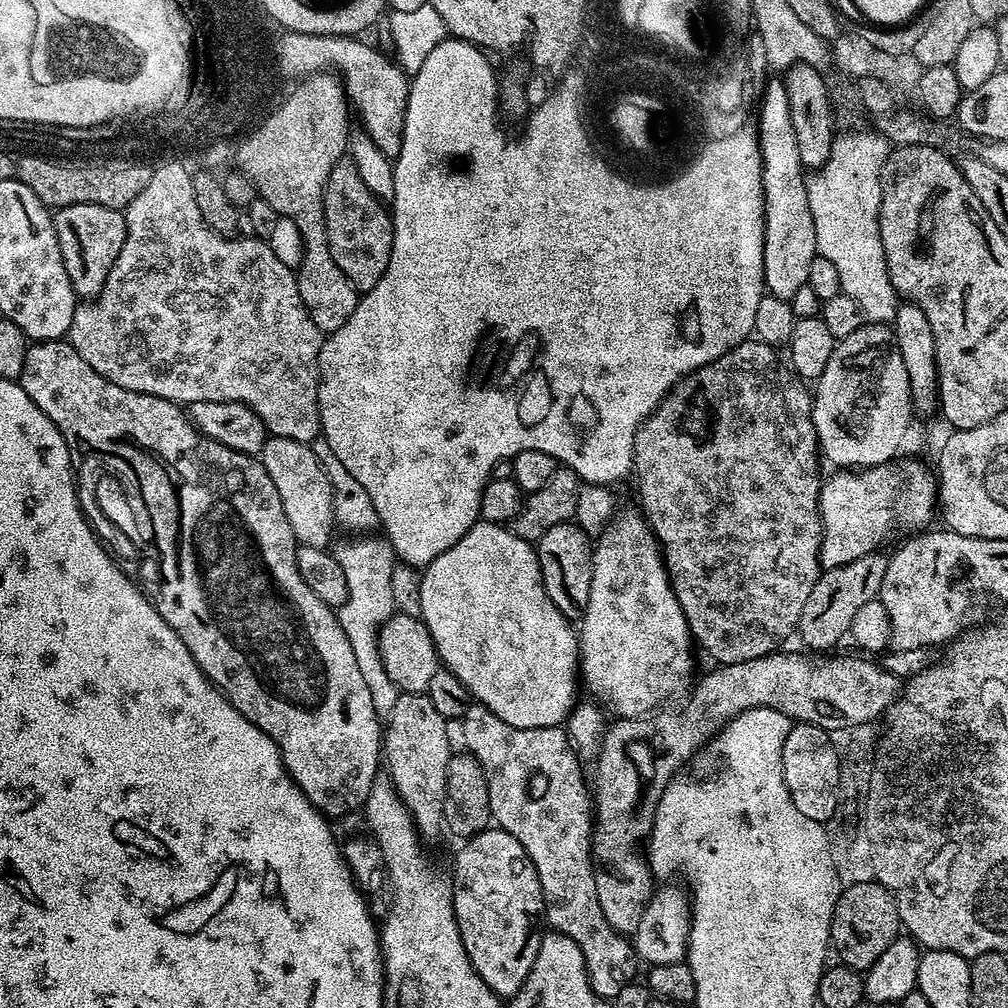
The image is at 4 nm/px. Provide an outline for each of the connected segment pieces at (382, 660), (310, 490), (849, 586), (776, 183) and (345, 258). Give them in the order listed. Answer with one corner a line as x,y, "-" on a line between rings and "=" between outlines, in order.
360,534
352,539
356,540
348,540
345,544
340,545
337,543
334,548
336,560
342,566
342,574
346,574
346,586
348,587
348,597
346,602
342,602
338,615
342,630
346,630
346,638
354,650
354,658
358,661
358,671
362,673
362,679
366,681
366,686
370,689
370,698
374,698
376,715
384,718
387,717
390,710
394,710
394,702
401,694
400,689
394,686
394,682
390,682
389,665
386,663
385,653
384,656
380,653
379,644
380,623
383,620
385,622
391,621
394,616
394,594
390,590
390,574
394,563
394,553
387,539
381,538
379,535
=
269,435
258,459
266,474
270,474
270,482
274,482
278,498
282,498
282,510
286,510
286,518
290,522
290,530
294,530
297,545
328,548
333,543
334,529
331,483
311,447
294,438
=
877,550
854,562
821,571
814,590
810,590
810,598
806,598
806,606
802,606
798,625
798,636
804,639
806,647
830,648
851,633
854,614
858,614
859,608
866,606
866,602
879,597
888,565
888,556
882,553
=
779,77
772,79
762,94
756,133
763,160
765,291
790,302
795,291
808,282
810,265
817,255
817,244
814,220
808,205
806,172
801,166
798,142
795,140
789,98
784,81
=
345,158
330,170
330,178
326,182
324,191
324,217
326,218
326,238
330,246
330,255
334,257
334,262
338,262
338,270
350,278
350,282
355,286
357,293
368,292
386,274
386,266
390,266
390,250
394,242
392,233
392,218
385,201
379,200
377,196
358,178
358,170
353,166
351,159

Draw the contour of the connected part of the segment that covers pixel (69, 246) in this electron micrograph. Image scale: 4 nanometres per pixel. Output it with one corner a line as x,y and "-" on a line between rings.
75,204
62,206
52,212
52,225
62,250
62,262
77,297
99,296
118,254
128,237
128,222
125,213
118,208
107,208
97,204

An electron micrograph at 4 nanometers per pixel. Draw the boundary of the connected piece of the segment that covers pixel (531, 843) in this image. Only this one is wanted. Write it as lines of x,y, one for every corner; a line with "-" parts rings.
472,702
462,717
463,724
463,747
478,758
486,774
492,820
522,842
530,862
534,862
534,870
538,870
544,899
543,915
547,923
549,920
555,931
578,942
594,994
609,1002
615,1000
626,985
637,979
638,957
633,941
606,922
598,904
595,889
597,869
592,855
593,797
589,785
578,786
578,794
570,800
562,800
558,788
554,790
552,786
544,800
524,804
520,788
514,786
514,754
498,754
500,748
506,746
506,732
498,732
506,730
502,718
486,710
486,706

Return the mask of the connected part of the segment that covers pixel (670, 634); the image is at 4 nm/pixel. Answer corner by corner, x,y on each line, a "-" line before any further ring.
621,511
619,515
613,519
607,528
599,533
598,539
595,541
592,549
592,577
590,578
590,602
586,602
586,610
584,615
578,621
578,639
580,641
580,667
582,673
582,684
593,692
595,699
601,705
613,708
617,717
646,717
653,710
656,710
665,703
667,696
672,696
688,679
692,676
692,648
694,649
694,639
692,631
688,628
686,622
686,614
682,610
682,606
678,602
678,598
672,589
672,581
668,574
668,569
664,563
662,549
656,539
656,535
652,533
652,529
648,527
648,521
644,519
639,511
633,512

